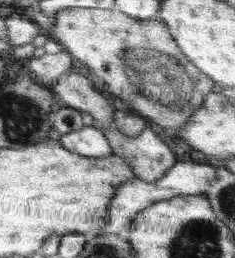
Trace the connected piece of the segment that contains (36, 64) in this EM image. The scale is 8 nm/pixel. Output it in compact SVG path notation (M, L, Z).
M66 51L42 56L28 60L27 69L35 76L34 82L45 87L51 87L56 81L72 68L73 56Z

